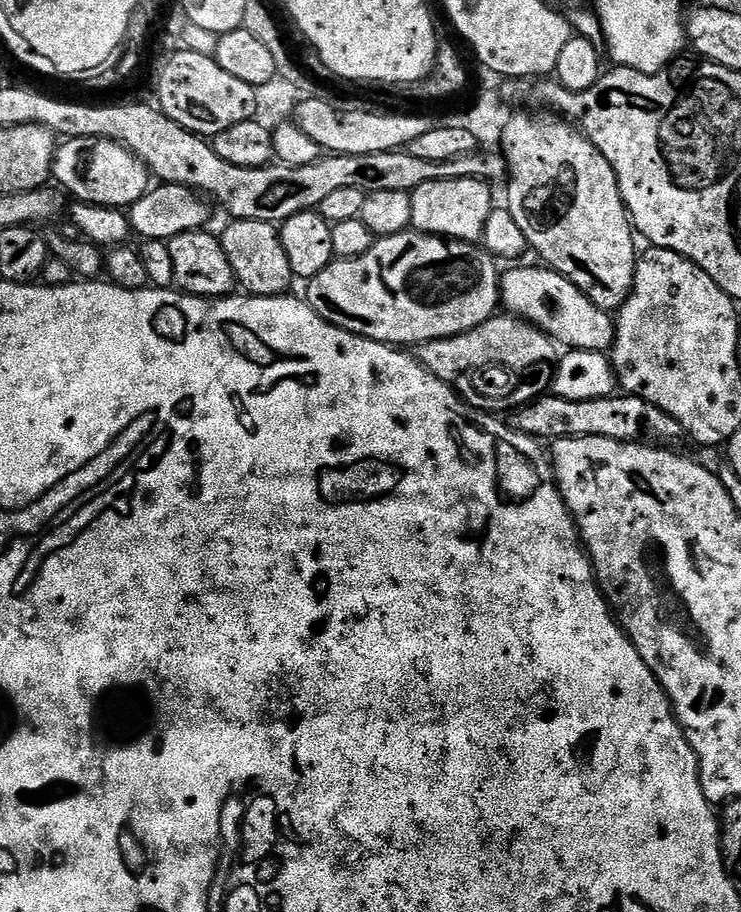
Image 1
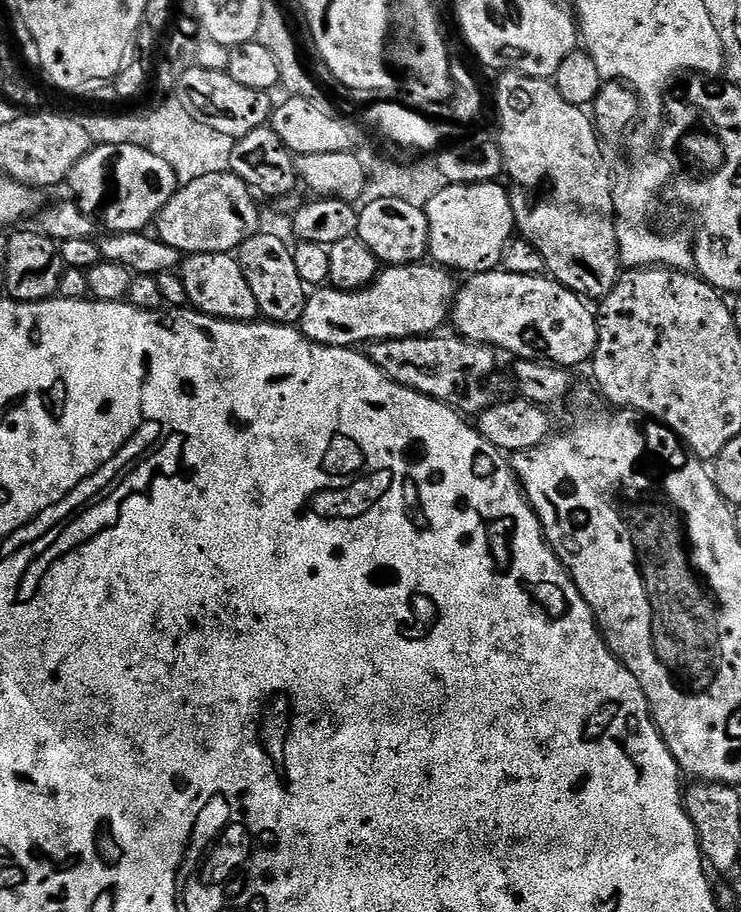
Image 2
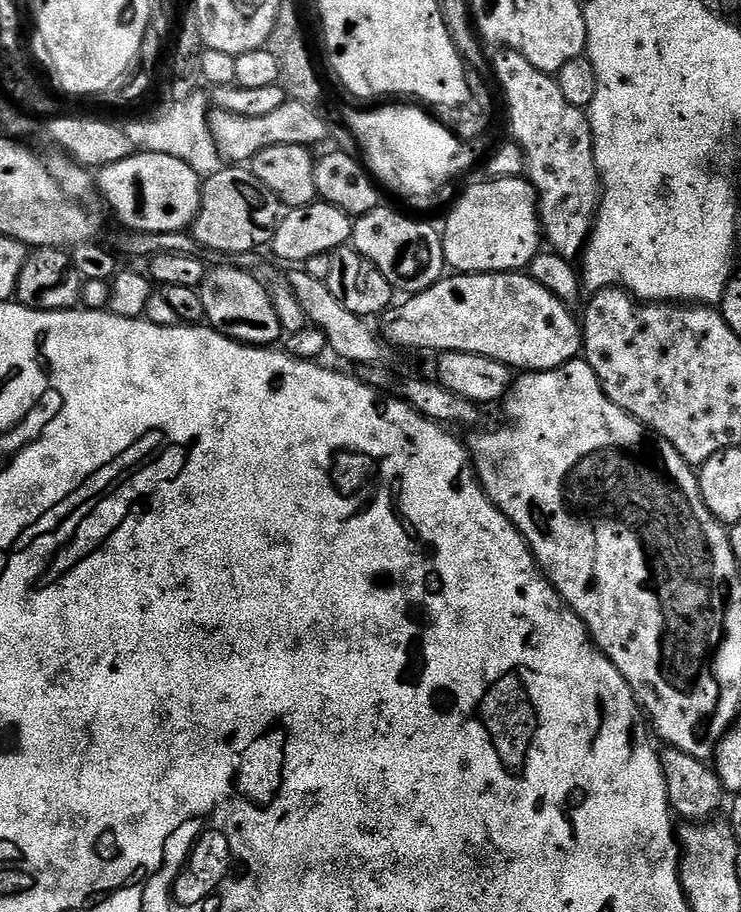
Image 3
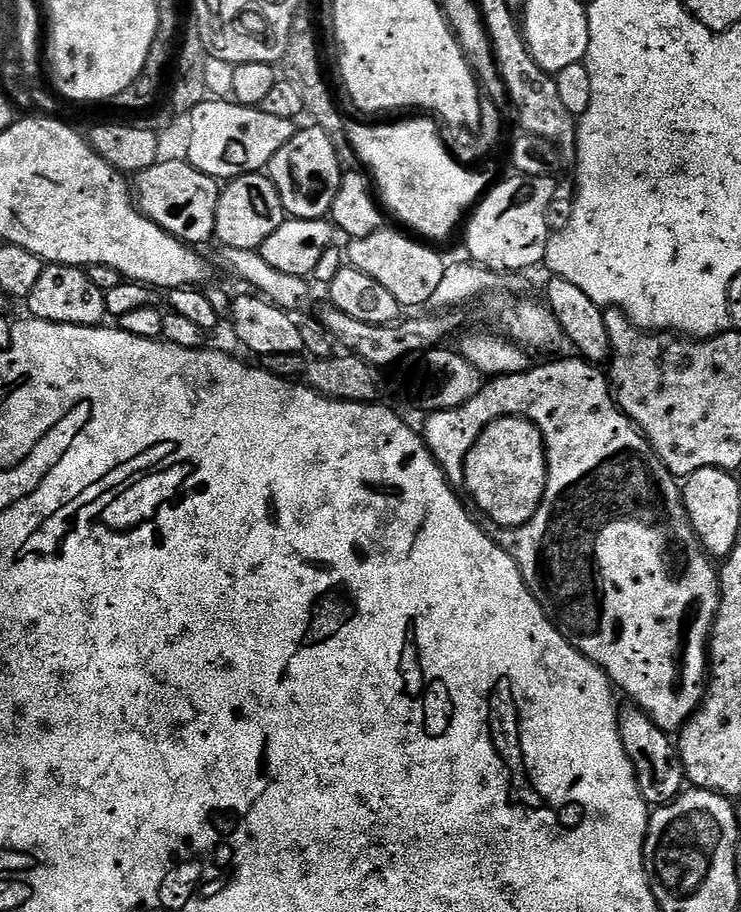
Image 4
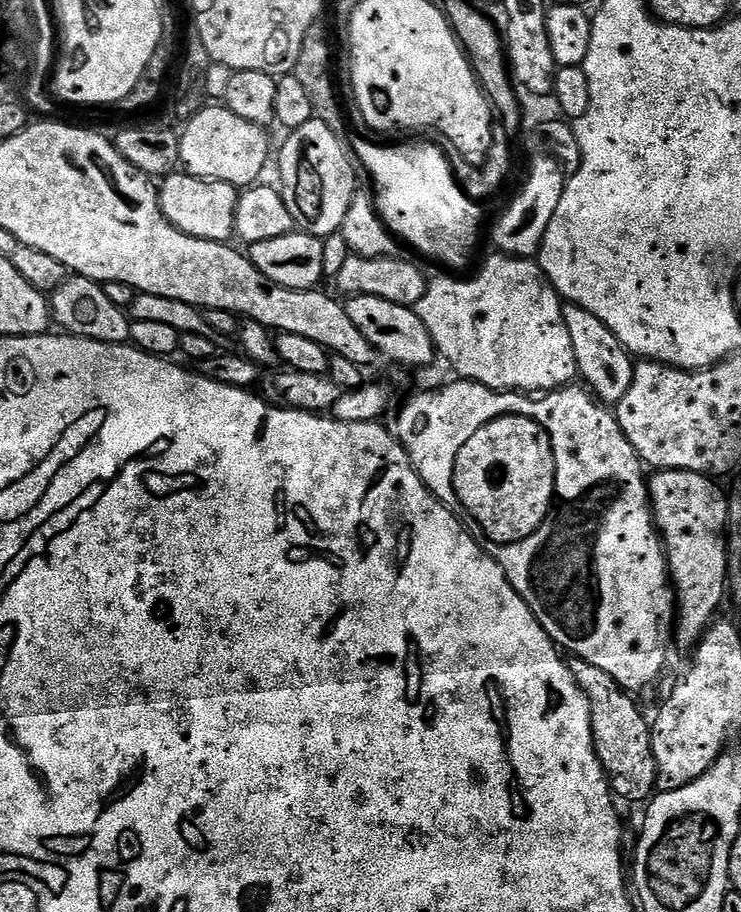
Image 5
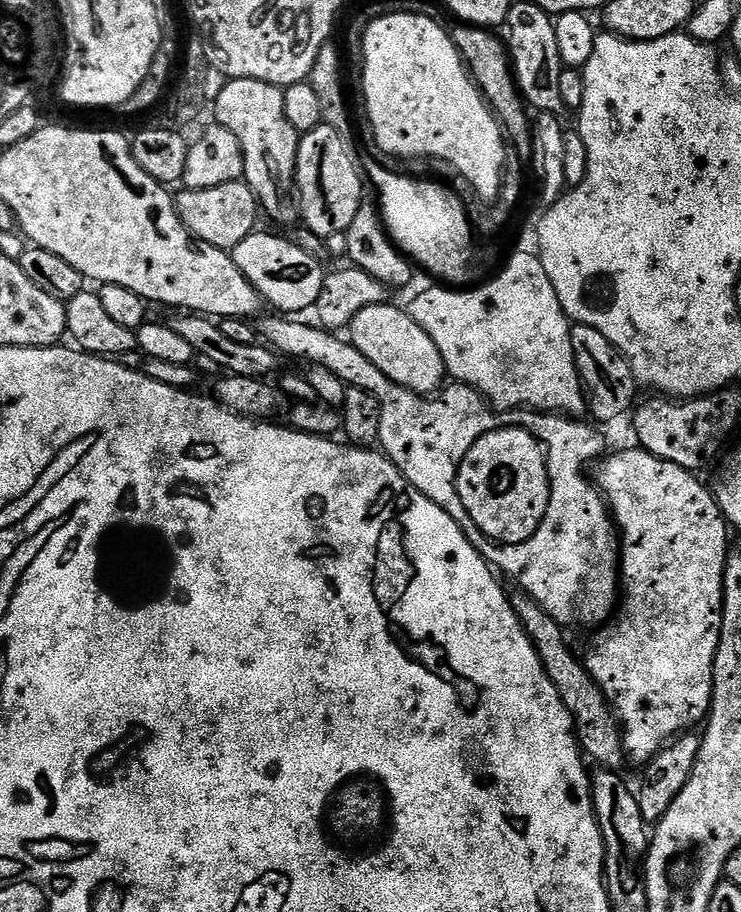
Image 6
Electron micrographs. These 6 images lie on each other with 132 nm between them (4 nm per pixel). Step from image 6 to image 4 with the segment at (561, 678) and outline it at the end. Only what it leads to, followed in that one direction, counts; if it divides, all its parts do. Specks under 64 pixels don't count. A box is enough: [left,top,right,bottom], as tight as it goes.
[620,706,686,806]

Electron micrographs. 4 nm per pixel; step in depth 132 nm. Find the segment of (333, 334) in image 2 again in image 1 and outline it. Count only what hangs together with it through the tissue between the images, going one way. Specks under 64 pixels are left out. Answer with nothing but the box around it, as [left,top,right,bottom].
[306,230,502,346]

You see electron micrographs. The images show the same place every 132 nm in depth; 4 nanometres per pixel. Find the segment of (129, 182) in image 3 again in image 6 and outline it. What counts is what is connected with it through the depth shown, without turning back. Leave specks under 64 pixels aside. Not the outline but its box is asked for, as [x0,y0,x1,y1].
[175,179,258,250]

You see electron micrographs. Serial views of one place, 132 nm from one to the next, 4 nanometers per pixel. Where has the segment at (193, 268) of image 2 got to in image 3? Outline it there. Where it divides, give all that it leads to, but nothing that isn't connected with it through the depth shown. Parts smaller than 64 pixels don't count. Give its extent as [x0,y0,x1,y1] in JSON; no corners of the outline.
[199,268,282,346]

